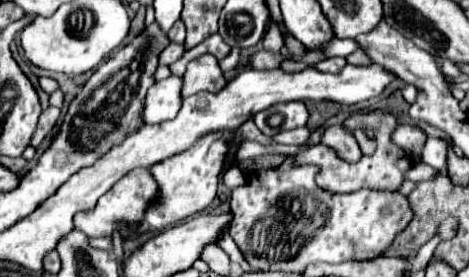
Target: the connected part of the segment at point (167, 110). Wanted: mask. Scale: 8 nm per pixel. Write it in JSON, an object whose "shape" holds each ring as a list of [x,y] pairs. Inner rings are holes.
{"shape":[[[170,76],[166,80],[156,82],[144,106],[144,122],[156,124],[164,120],[172,120],[182,108],[182,76]]]}

